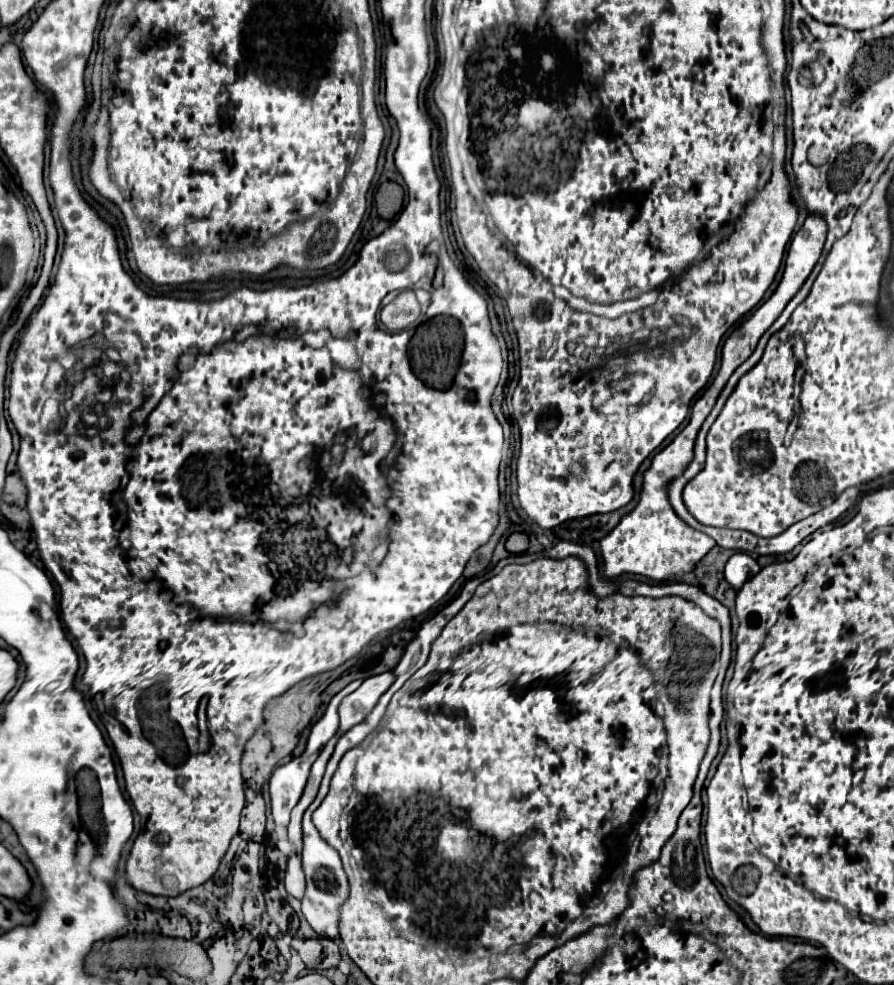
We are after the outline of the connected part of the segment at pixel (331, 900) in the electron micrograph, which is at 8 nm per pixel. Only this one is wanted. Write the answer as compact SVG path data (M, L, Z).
M313 804L303 816L303 870L305 870L307 890L301 900L301 910L317 934L323 934L327 938L337 938L339 936L339 906L345 902L349 894L349 884L347 884L347 876L345 876L339 854L333 848L329 848L329 844L321 838L315 824L311 822L311 814L313 814Z

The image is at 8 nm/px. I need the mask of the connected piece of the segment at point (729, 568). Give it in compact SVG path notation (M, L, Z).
M737 552L737 554L733 554L731 558L729 558L729 562L727 562L727 566L725 566L725 578L727 578L727 582L735 588L735 590L739 590L741 586L743 586L743 582L751 576L751 574L757 574L761 568L759 568L759 564L755 562L755 558L751 558L749 554L745 554L745 552Z

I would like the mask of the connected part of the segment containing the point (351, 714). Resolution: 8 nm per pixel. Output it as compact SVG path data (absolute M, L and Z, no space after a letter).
M383 672L383 674L377 674L377 676L367 678L355 692L351 692L339 704L341 726L339 726L337 734L341 734L341 730L347 732L355 724L363 722L363 718L373 710L373 706L383 696L383 692L393 684L393 680L395 680L393 672Z

